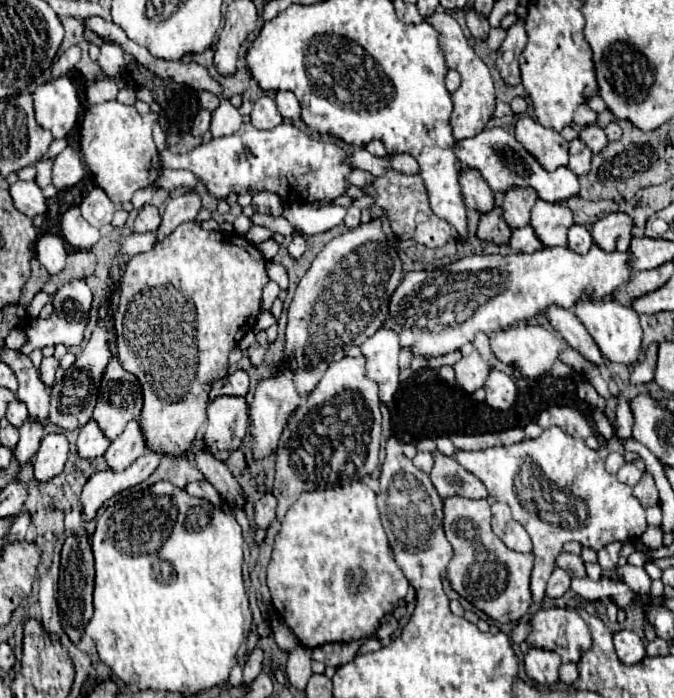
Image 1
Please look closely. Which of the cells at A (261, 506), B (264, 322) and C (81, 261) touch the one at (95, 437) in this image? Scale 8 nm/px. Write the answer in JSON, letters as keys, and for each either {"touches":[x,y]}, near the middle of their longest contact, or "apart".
{"A":"apart","B":"apart","C":"apart"}

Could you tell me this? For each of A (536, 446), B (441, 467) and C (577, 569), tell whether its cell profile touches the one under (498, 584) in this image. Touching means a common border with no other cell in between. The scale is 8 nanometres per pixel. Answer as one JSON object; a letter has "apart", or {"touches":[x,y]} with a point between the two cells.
{"A":{"touches":[530,579]},"B":{"touches":[464,496]},"C":"apart"}

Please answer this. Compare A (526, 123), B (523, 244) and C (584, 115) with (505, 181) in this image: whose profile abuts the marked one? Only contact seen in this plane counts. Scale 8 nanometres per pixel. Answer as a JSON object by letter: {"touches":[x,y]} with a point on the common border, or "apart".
{"A":{"touches":[535,158]},"B":"apart","C":"apart"}

